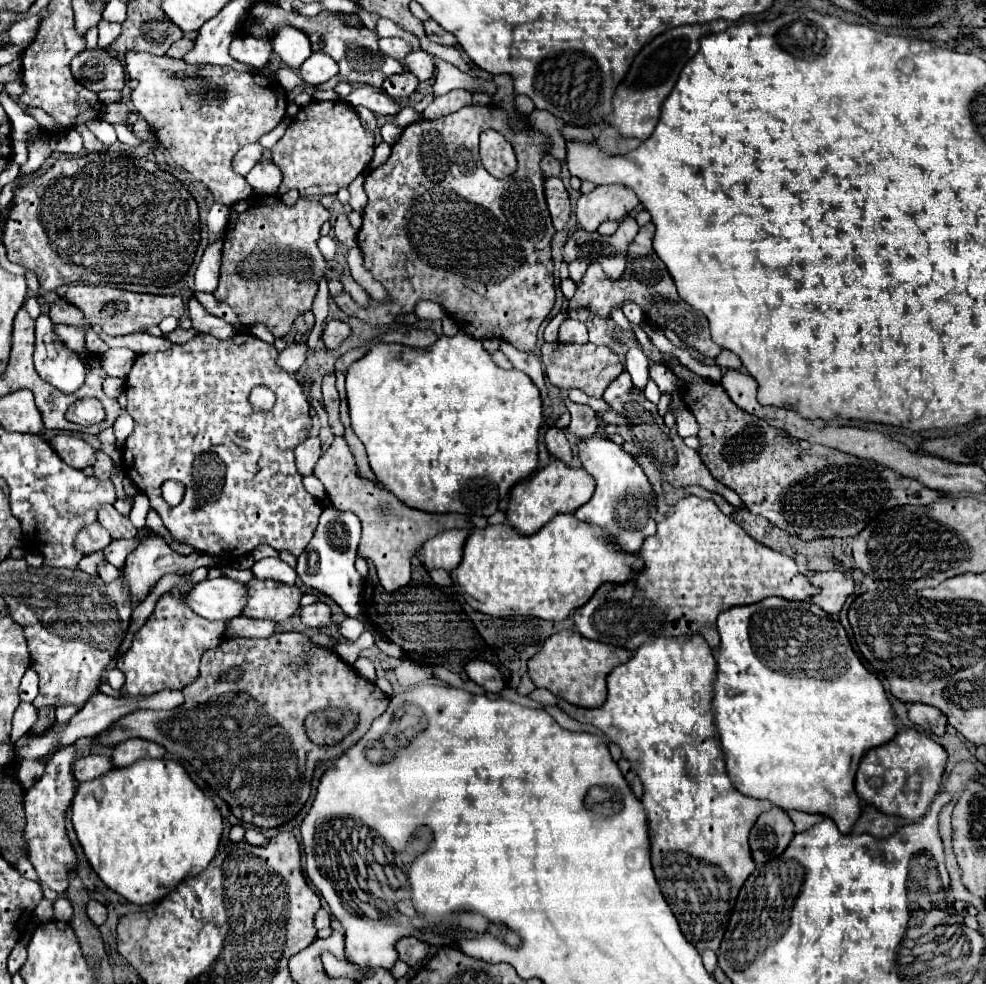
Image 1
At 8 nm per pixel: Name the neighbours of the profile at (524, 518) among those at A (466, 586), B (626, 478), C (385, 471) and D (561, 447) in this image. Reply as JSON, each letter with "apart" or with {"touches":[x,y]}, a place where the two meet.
{"A":{"touches":[540,528]},"B":{"touches":[593,489]},"C":{"touches":[517,482]},"D":{"touches":[561,461]}}

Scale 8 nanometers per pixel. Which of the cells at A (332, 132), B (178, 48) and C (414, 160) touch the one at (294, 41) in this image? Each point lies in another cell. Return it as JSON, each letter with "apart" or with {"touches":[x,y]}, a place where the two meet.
{"A":"apart","B":"apart","C":"apart"}

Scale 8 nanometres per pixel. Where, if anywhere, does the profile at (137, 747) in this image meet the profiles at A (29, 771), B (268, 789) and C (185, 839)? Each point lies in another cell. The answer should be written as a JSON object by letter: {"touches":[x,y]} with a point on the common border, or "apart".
{"A":"apart","B":{"touches":[145,739]},"C":{"touches":[139,759]}}

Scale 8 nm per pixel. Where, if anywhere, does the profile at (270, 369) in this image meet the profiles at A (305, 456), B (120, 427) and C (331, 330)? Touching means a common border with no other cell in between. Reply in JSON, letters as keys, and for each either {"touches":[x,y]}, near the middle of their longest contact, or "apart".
{"A":{"touches":[294,456]},"B":{"touches":[132,428]},"C":"apart"}

